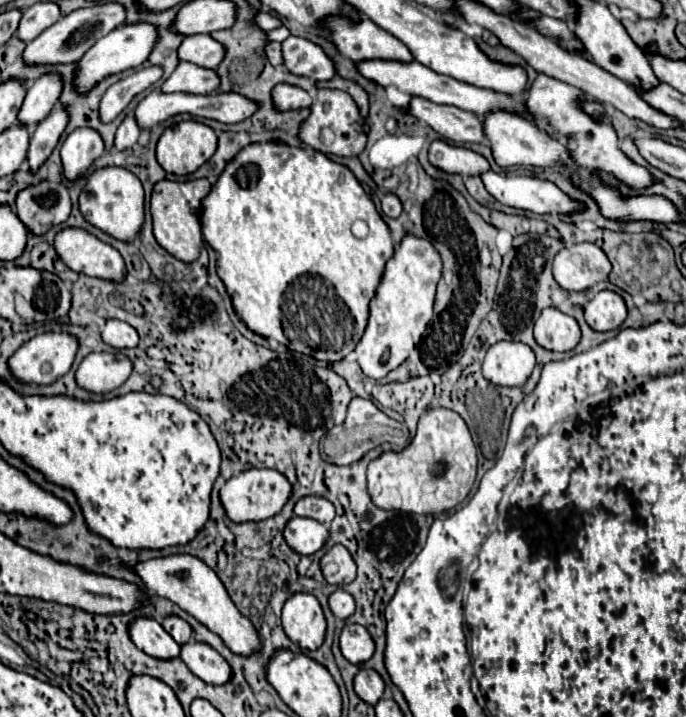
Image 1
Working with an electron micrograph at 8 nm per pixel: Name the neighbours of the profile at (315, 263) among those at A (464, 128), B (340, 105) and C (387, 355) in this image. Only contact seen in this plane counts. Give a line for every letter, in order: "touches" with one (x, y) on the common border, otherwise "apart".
A: apart
B: touches (317, 150)
C: touches (372, 298)

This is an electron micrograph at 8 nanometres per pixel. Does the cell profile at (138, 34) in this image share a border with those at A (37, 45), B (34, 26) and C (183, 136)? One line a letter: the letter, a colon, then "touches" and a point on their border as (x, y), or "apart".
A: touches (99, 38)
B: apart
C: apart

